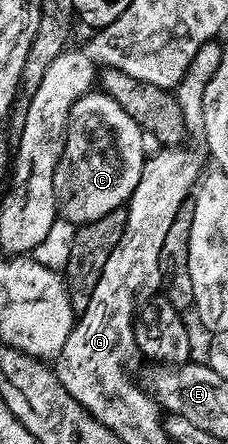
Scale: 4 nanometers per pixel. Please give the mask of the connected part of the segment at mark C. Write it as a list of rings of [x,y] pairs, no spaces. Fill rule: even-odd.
[[[89,91],[74,103],[68,116],[68,126],[64,136],[64,150],[54,171],[54,199],[56,212],[75,227],[90,223],[94,219],[102,219],[102,215],[110,215],[110,211],[127,206],[132,198],[134,187],[138,187],[138,179],[142,175],[146,155],[142,151],[142,135],[144,130],[112,97],[102,91]]]

